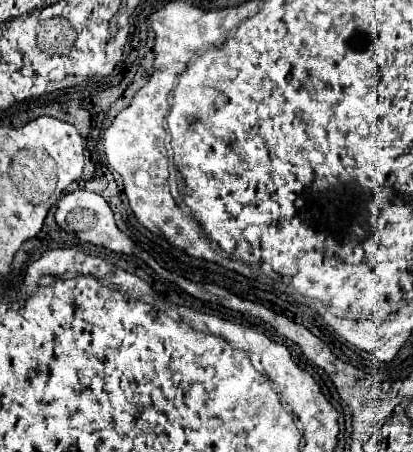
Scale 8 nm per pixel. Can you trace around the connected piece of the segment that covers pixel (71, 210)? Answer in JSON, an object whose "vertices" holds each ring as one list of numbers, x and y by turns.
{"vertices":[[75,190,75,192,65,194,57,204,55,222,59,224,63,232,75,234,83,242,91,242,95,246,103,246,103,248,109,248,113,252,123,252,123,254,129,254,133,248,133,242,117,228,109,204,99,194,93,194,87,190]]}

